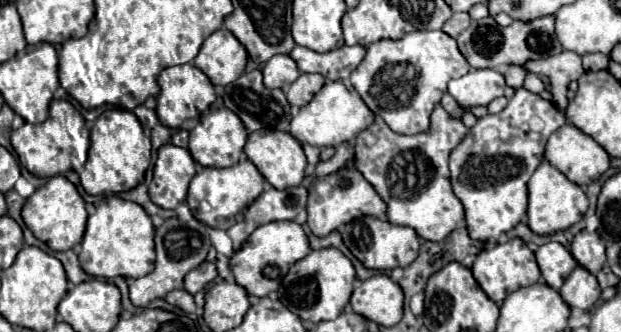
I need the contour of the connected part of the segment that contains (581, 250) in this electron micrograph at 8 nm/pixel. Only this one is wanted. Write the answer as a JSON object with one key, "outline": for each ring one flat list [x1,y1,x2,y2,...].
{"outline":[[581,230,573,238,571,254,583,268,587,268,591,274,597,274,605,266,605,240,597,232]]}

